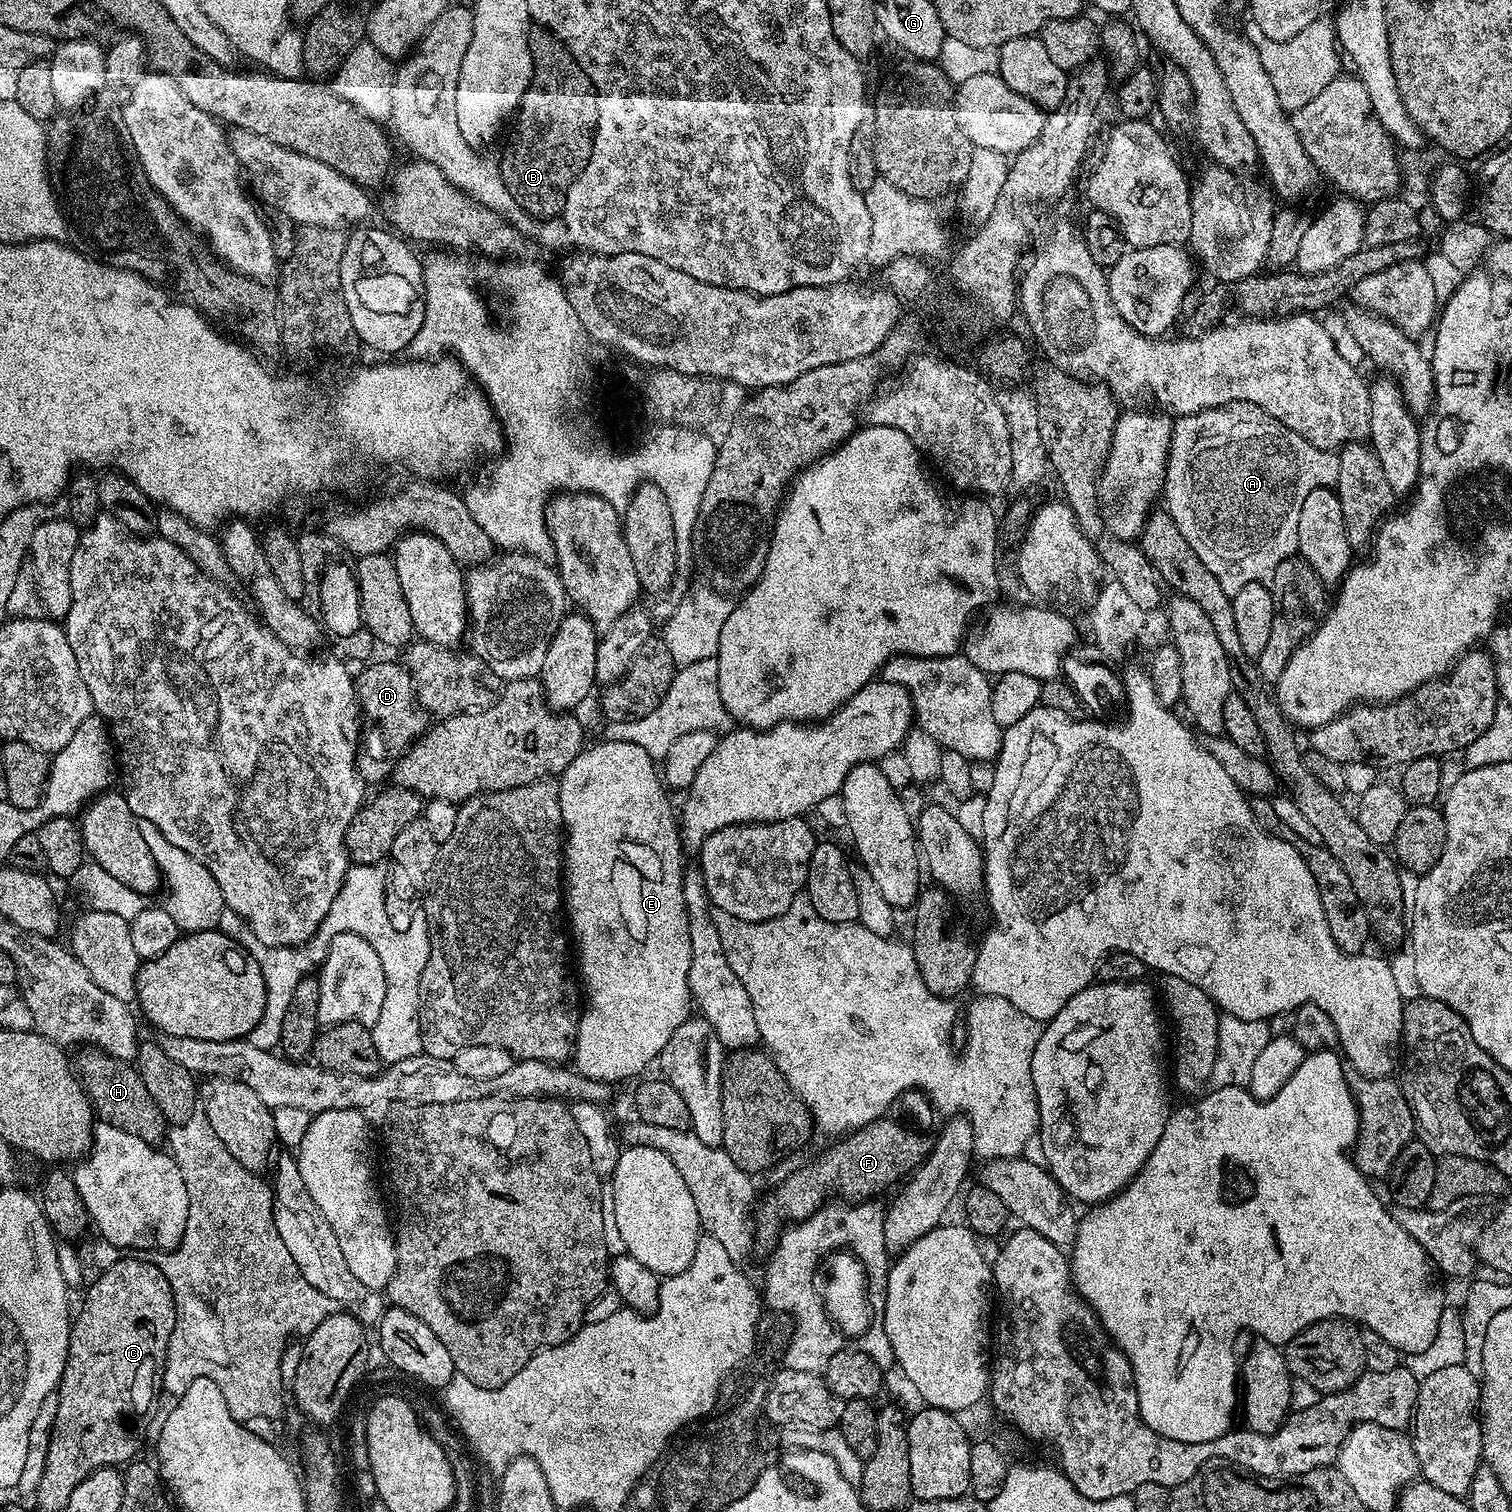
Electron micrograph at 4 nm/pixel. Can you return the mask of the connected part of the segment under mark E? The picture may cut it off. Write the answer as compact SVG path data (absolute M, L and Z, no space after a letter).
M605 739L599 743L581 748L558 777L564 819L562 904L574 941L574 956L580 959L578 976L586 997L570 1060L586 1078L612 1086L615 1080L639 1077L639 1072L659 1057L670 1042L670 1034L690 1019L688 1004L690 1008L693 999L688 985L688 911L682 898L686 863L677 813L672 813L657 761L641 746Z

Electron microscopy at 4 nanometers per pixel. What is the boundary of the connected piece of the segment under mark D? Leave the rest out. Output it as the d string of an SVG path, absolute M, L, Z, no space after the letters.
M380 660L377 664L369 663L361 667L358 675L355 677L356 694L360 701L360 710L362 713L362 731L358 741L358 751L356 754L356 768L360 772L361 778L369 785L383 785L384 779L391 777L396 771L396 763L401 756L428 731L430 727L429 713L425 712L424 707L418 702L416 697L416 687L412 681L412 675L409 674L403 663L392 660Z

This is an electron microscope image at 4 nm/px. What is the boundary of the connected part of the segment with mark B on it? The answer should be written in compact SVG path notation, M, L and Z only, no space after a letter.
M529 27L528 45L532 59L532 81L514 116L516 136L509 138L504 153L498 156L498 167L516 205L529 217L550 220L563 213L566 194L592 153L592 140L596 137L598 122L598 98L596 87L582 66L578 66L576 59L567 53L567 49L547 28Z

